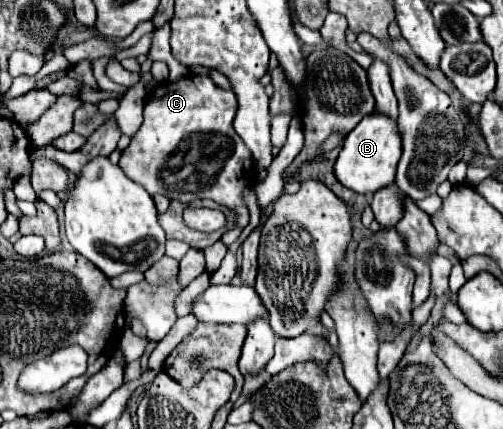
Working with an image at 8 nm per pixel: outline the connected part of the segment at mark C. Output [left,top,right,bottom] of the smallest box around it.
[120,75,256,246]

